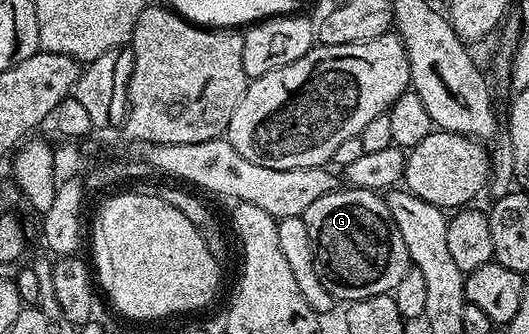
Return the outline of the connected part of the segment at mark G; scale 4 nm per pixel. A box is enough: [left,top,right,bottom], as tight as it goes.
[304,187,411,302]

